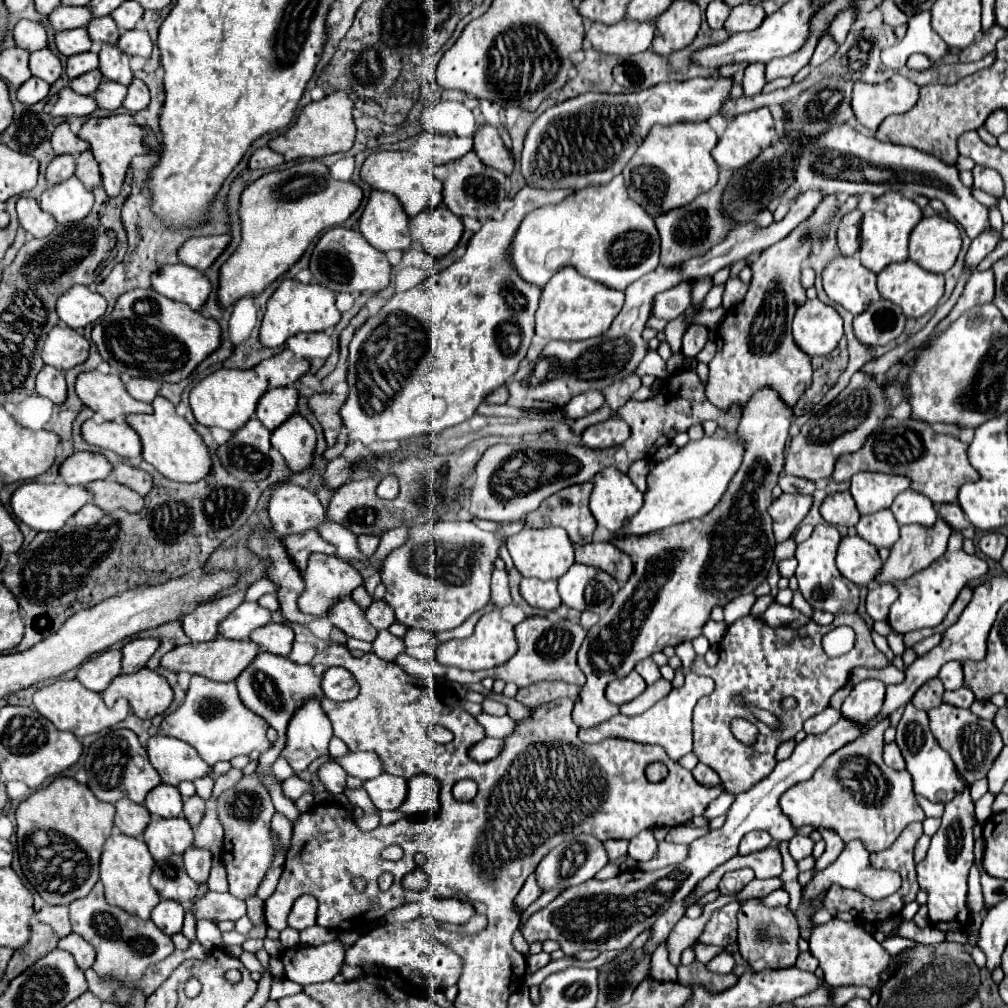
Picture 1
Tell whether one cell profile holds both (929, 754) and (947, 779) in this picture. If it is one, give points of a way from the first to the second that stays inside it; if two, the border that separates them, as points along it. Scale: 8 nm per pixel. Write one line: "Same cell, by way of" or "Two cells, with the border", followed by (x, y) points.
Same cell, by way of (940, 782)

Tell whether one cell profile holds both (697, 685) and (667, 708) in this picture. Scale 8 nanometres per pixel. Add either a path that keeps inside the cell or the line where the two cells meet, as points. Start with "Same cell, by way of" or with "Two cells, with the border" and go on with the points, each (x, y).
Same cell, by way of (687, 704)

